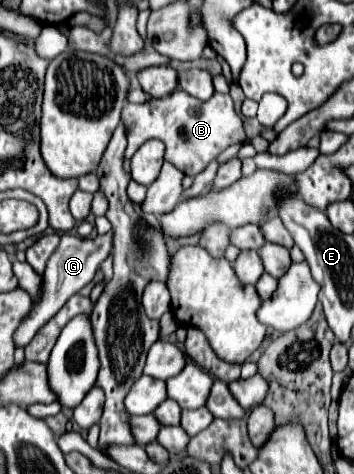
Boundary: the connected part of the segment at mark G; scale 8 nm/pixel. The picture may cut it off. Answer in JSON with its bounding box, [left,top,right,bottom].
[16,230,114,346]

